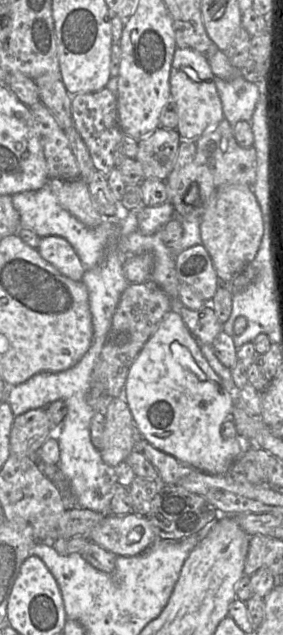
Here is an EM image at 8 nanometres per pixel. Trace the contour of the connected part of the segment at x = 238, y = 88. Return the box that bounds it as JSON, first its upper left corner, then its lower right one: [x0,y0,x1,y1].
[215,76,259,126]

